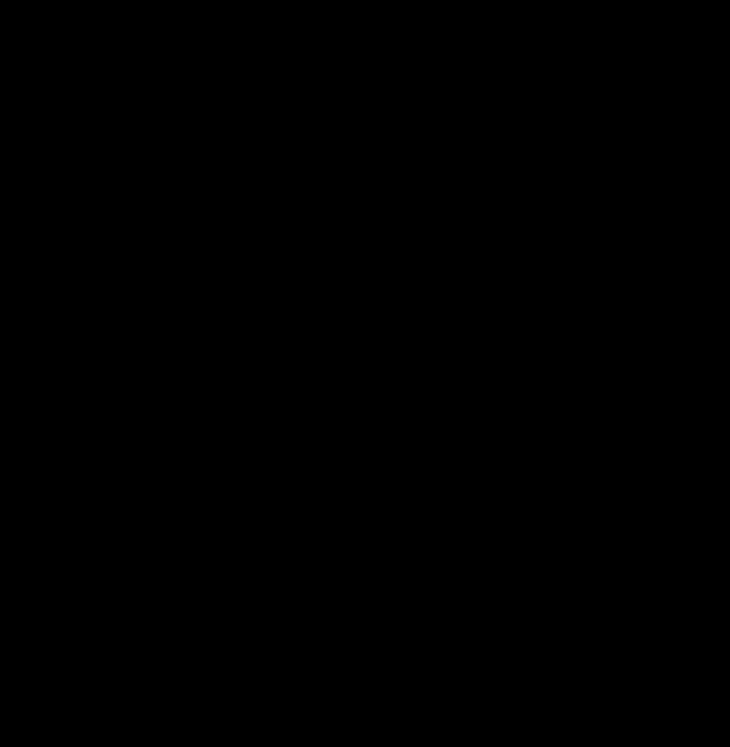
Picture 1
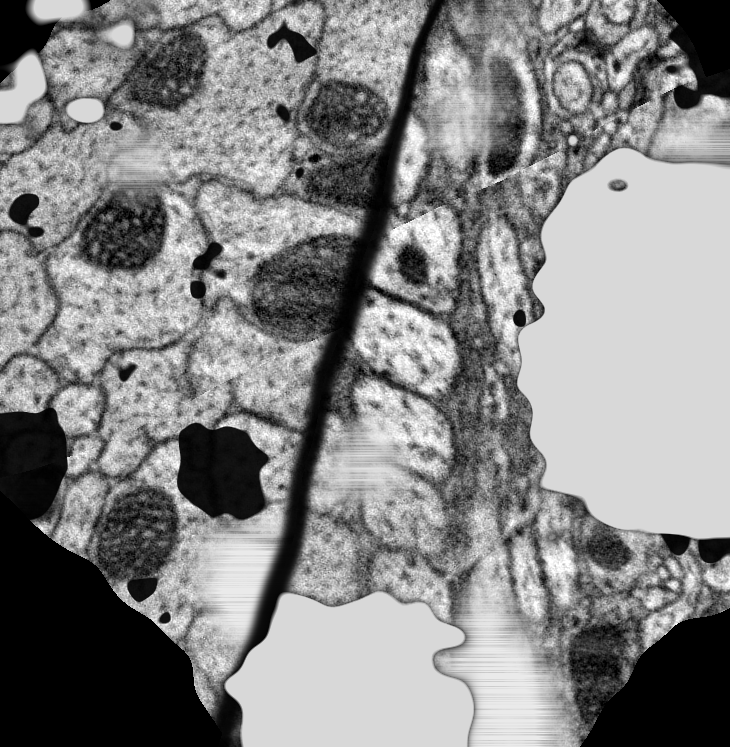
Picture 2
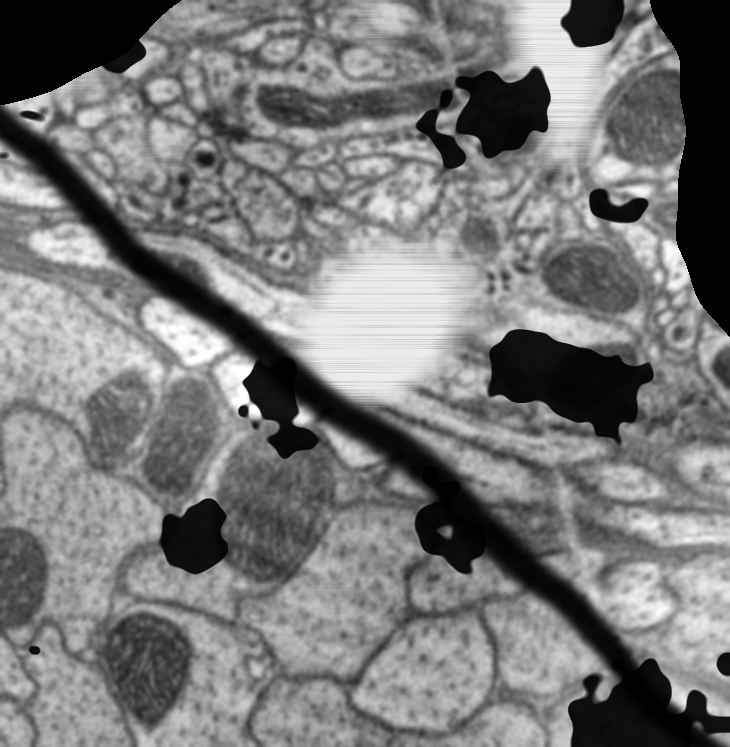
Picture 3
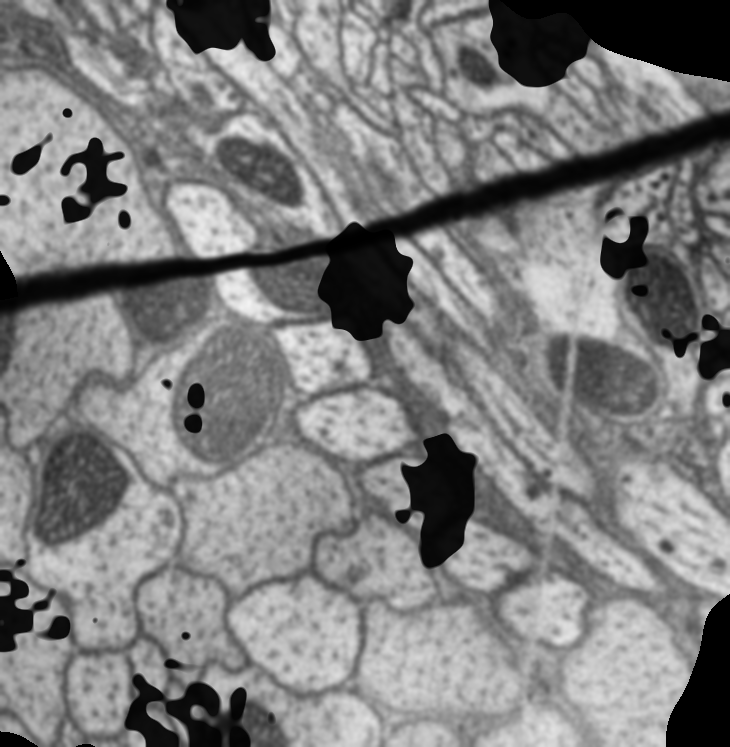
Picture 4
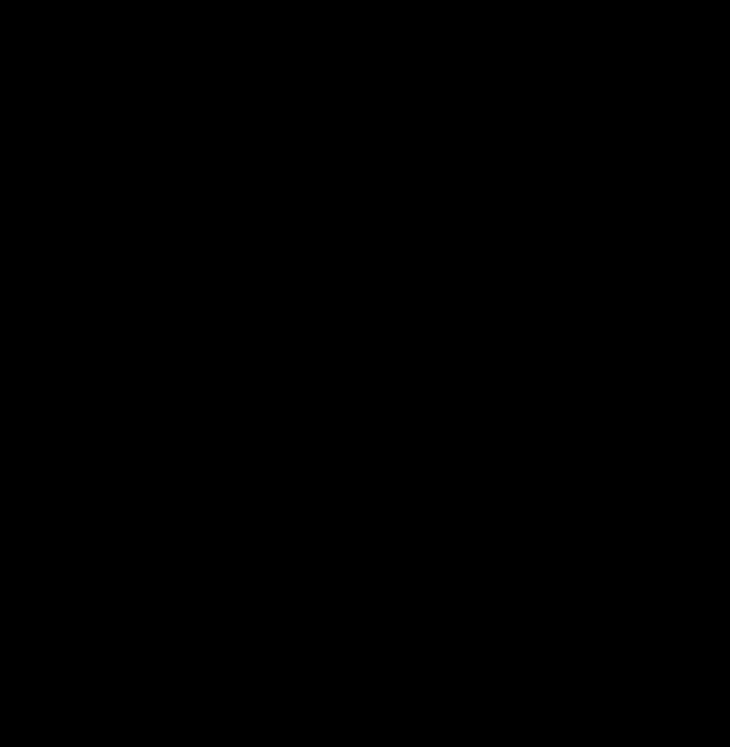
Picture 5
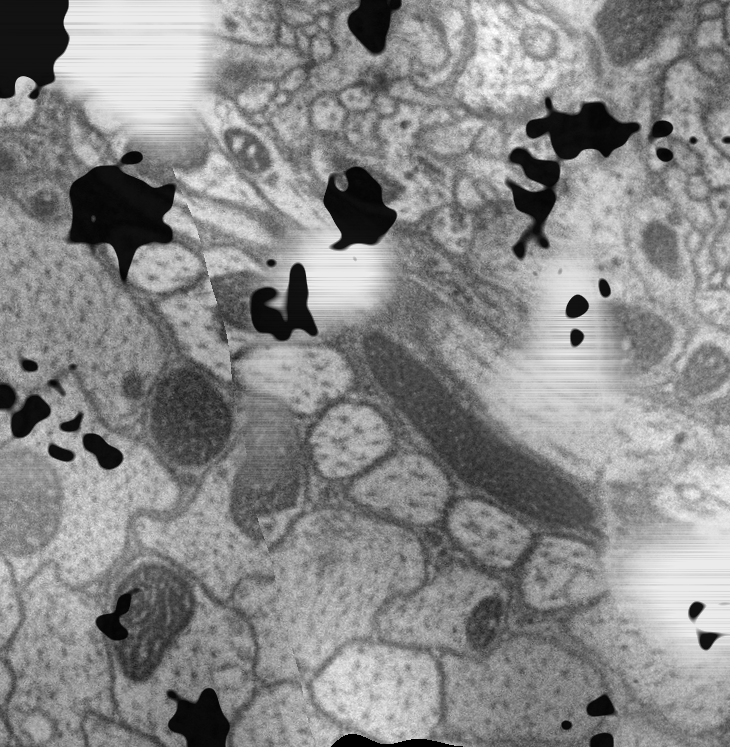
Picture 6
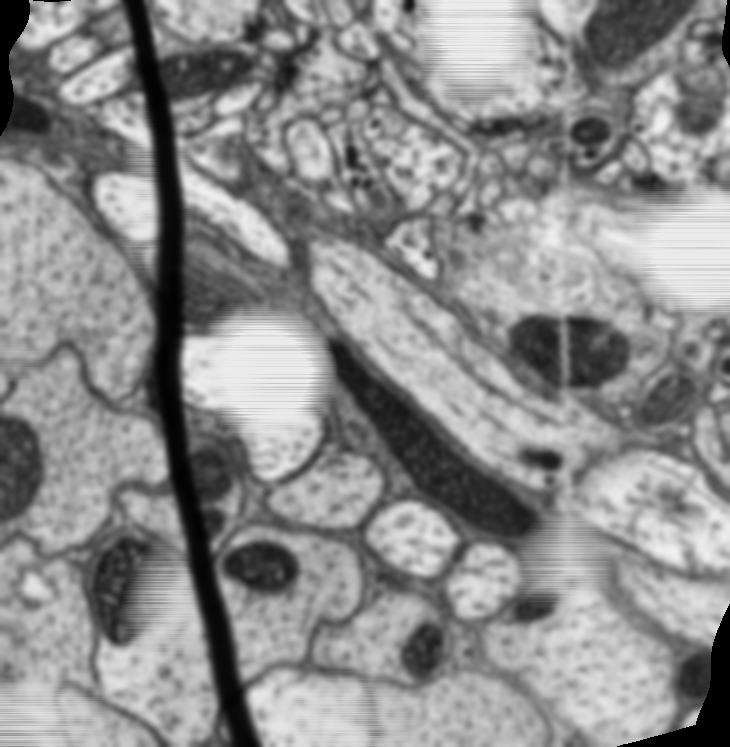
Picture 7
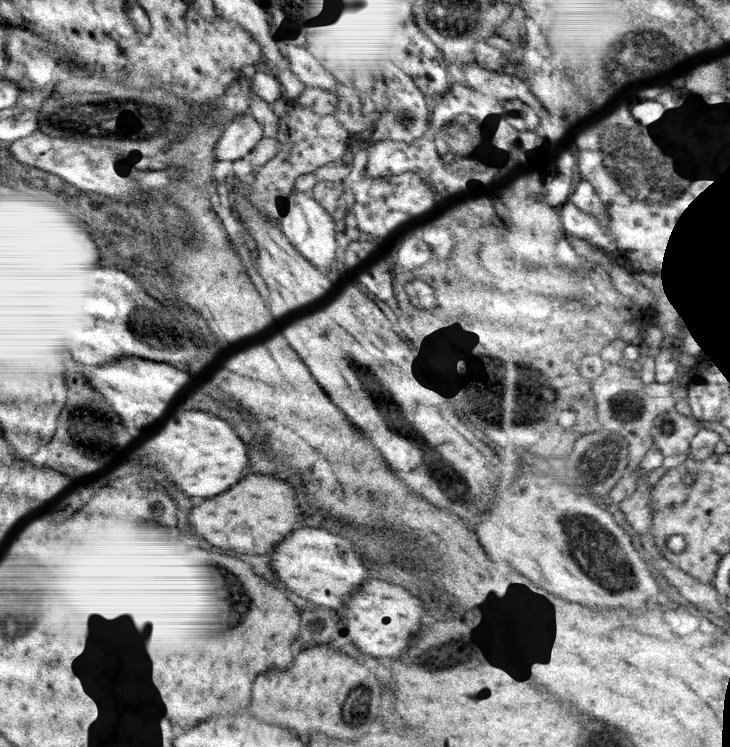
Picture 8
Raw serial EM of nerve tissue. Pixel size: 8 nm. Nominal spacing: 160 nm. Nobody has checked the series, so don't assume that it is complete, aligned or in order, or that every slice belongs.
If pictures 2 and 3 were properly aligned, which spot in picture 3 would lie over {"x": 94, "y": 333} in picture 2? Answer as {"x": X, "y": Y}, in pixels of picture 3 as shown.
{"x": 219, "y": 725}

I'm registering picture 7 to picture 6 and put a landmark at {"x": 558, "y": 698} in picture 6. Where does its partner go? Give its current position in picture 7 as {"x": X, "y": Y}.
{"x": 498, "y": 710}

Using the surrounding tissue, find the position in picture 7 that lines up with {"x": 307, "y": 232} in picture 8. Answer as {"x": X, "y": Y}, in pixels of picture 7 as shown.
{"x": 321, "y": 181}

